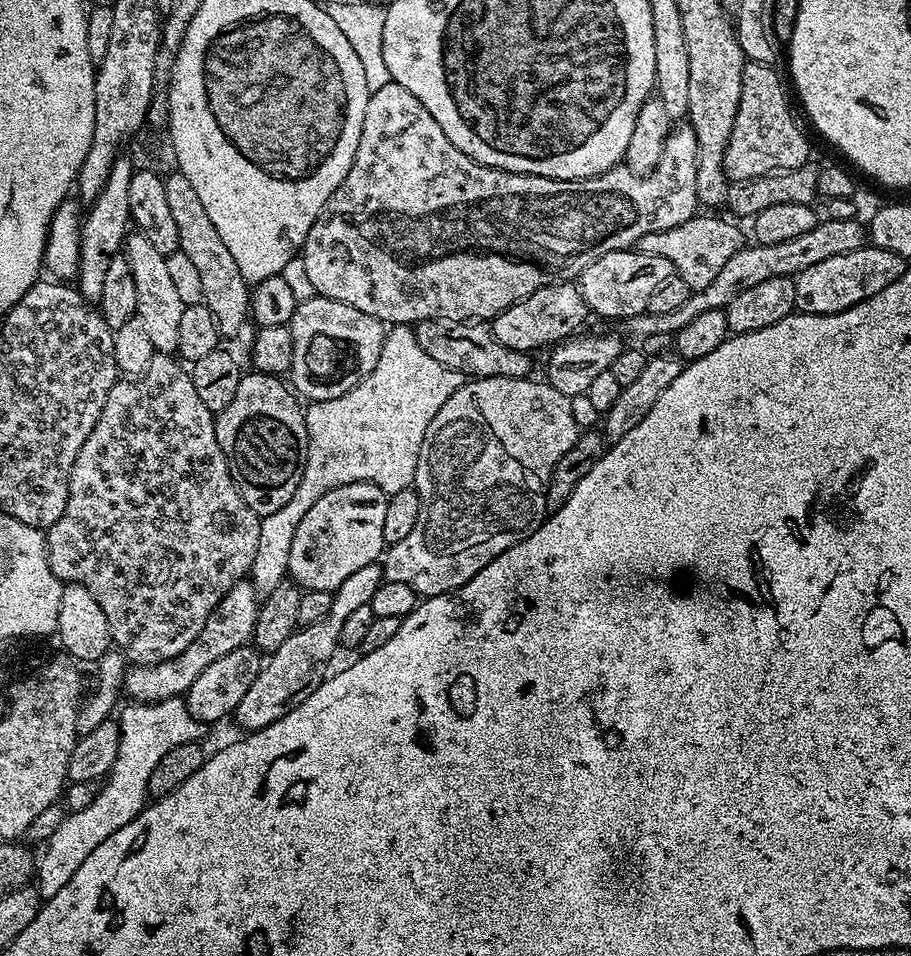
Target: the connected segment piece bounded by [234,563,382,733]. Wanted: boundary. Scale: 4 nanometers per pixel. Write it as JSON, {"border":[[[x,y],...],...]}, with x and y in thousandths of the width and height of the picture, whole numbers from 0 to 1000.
{"border":[[[416,589],[397,592],[397,596],[384,600],[384,605],[380,605],[380,609],[375,609],[375,613],[371,613],[364,620],[362,642],[357,649],[326,656],[318,667],[305,676],[305,680],[296,683],[289,691],[283,709],[279,709],[279,714],[274,717],[274,722],[270,722],[270,727],[266,729],[266,734],[261,734],[257,746],[257,753],[268,760],[269,767],[281,766],[305,755],[305,751],[318,747],[323,738],[336,734],[336,730],[349,722],[349,718],[361,706],[360,694],[364,685],[369,678],[374,677],[373,664],[380,646],[384,646],[389,638],[407,632],[411,617],[415,617],[418,610],[419,594]]]}

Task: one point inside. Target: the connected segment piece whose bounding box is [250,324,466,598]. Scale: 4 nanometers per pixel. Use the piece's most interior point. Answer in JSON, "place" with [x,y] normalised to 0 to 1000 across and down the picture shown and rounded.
{"place":[409,453]}

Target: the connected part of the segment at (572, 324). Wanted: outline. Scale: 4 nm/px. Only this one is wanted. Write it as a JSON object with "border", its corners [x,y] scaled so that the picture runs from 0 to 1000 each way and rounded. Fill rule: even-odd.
{"border":[[[616,295],[595,299],[595,303],[586,303],[586,308],[582,308],[576,314],[551,324],[540,332],[538,342],[542,354],[547,354],[551,362],[584,370],[587,369],[587,364],[600,365],[633,350],[640,344],[637,342],[640,341],[641,334],[647,334],[647,331],[636,300],[628,295]]]}

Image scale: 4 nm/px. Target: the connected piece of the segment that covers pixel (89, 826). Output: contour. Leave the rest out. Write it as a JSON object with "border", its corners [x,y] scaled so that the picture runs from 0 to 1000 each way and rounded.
{"border":[[[201,731],[179,732],[172,736],[141,734],[137,737],[130,745],[130,793],[113,817],[109,831],[103,839],[99,839],[99,843],[94,843],[94,847],[75,849],[68,864],[64,864],[64,868],[59,868],[47,884],[48,892],[45,895],[43,892],[37,908],[37,925],[44,930],[45,942],[59,939],[59,935],[64,935],[64,931],[68,931],[68,927],[81,918],[90,902],[94,902],[94,897],[99,897],[99,893],[103,893],[103,889],[108,889],[108,885],[121,877],[121,872],[134,868],[138,860],[146,858],[160,844],[165,809],[178,792],[187,789],[191,780],[223,775],[225,758],[212,751]]]}

